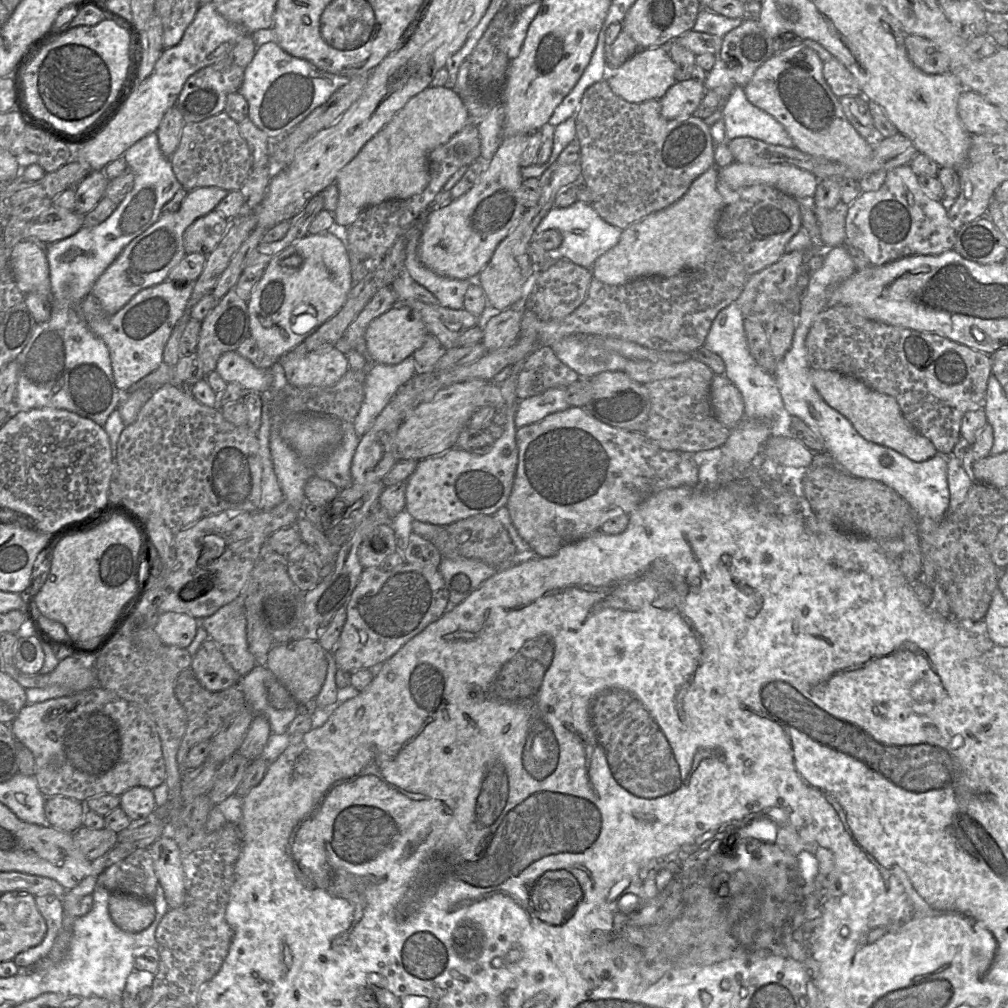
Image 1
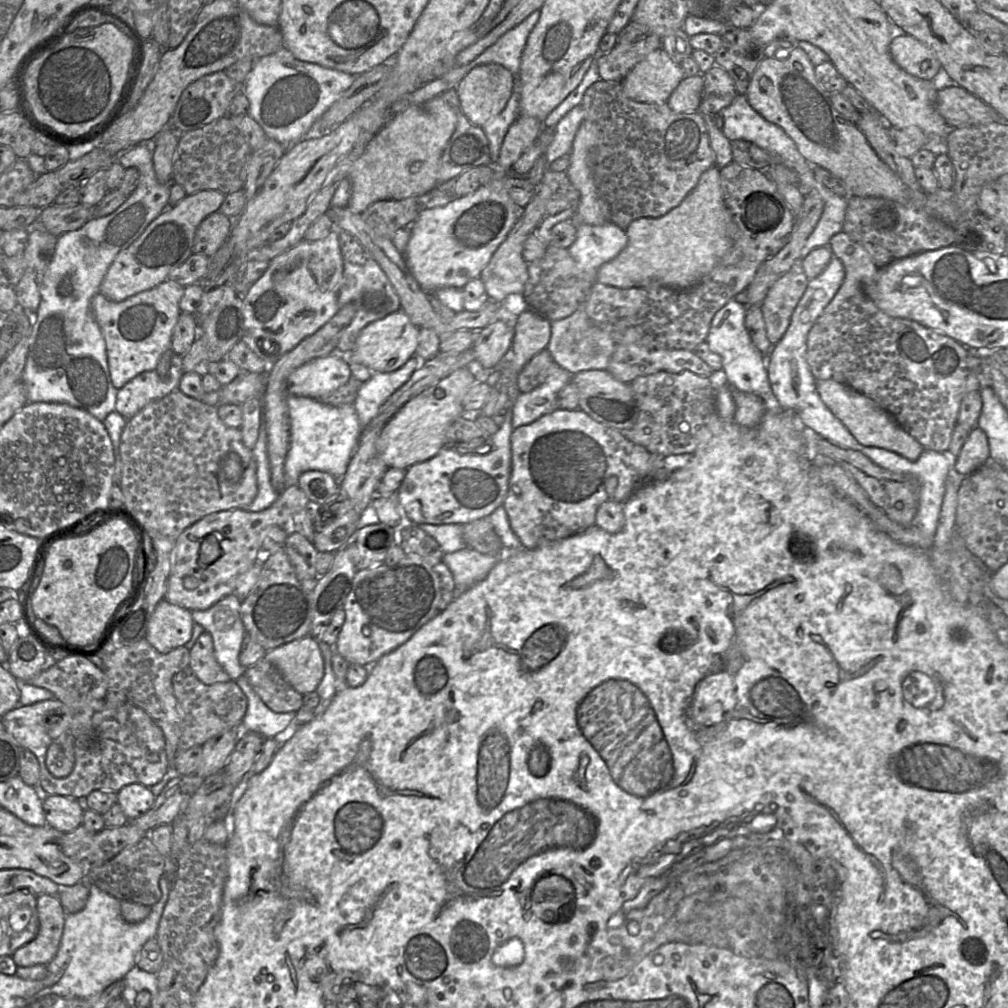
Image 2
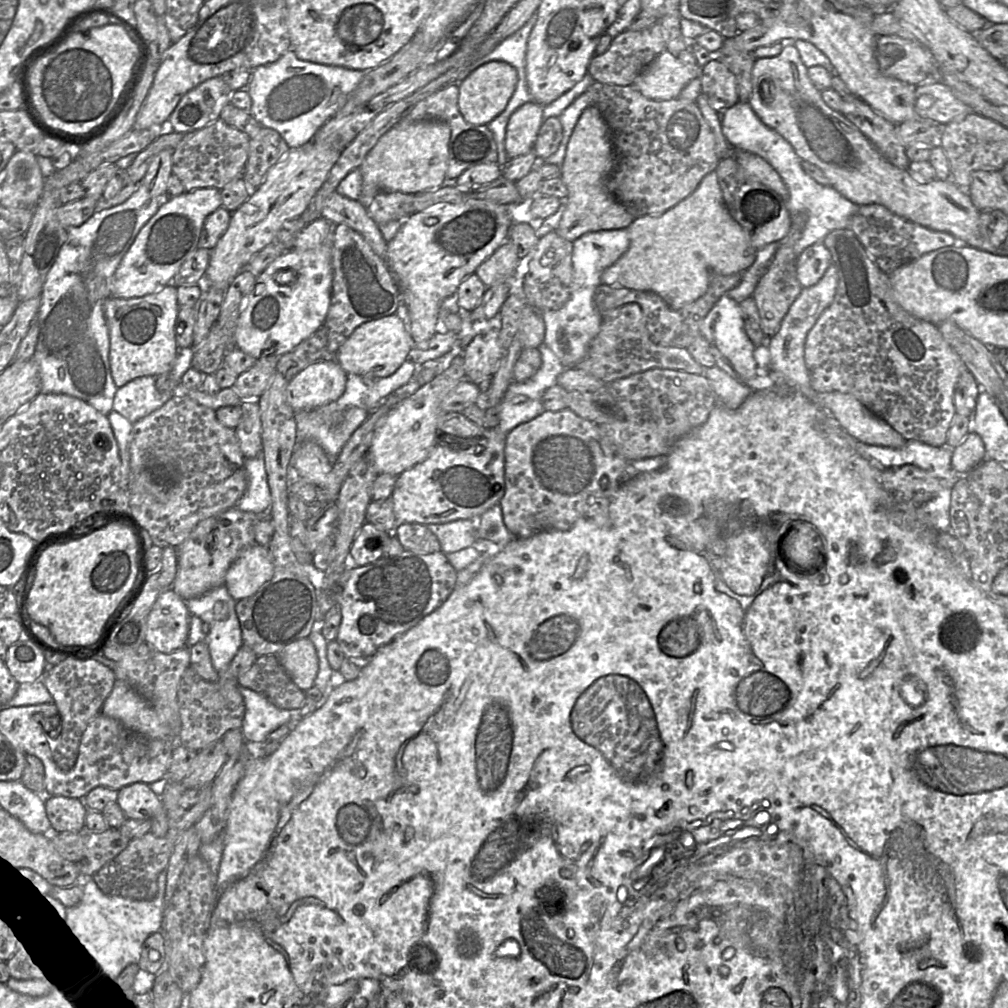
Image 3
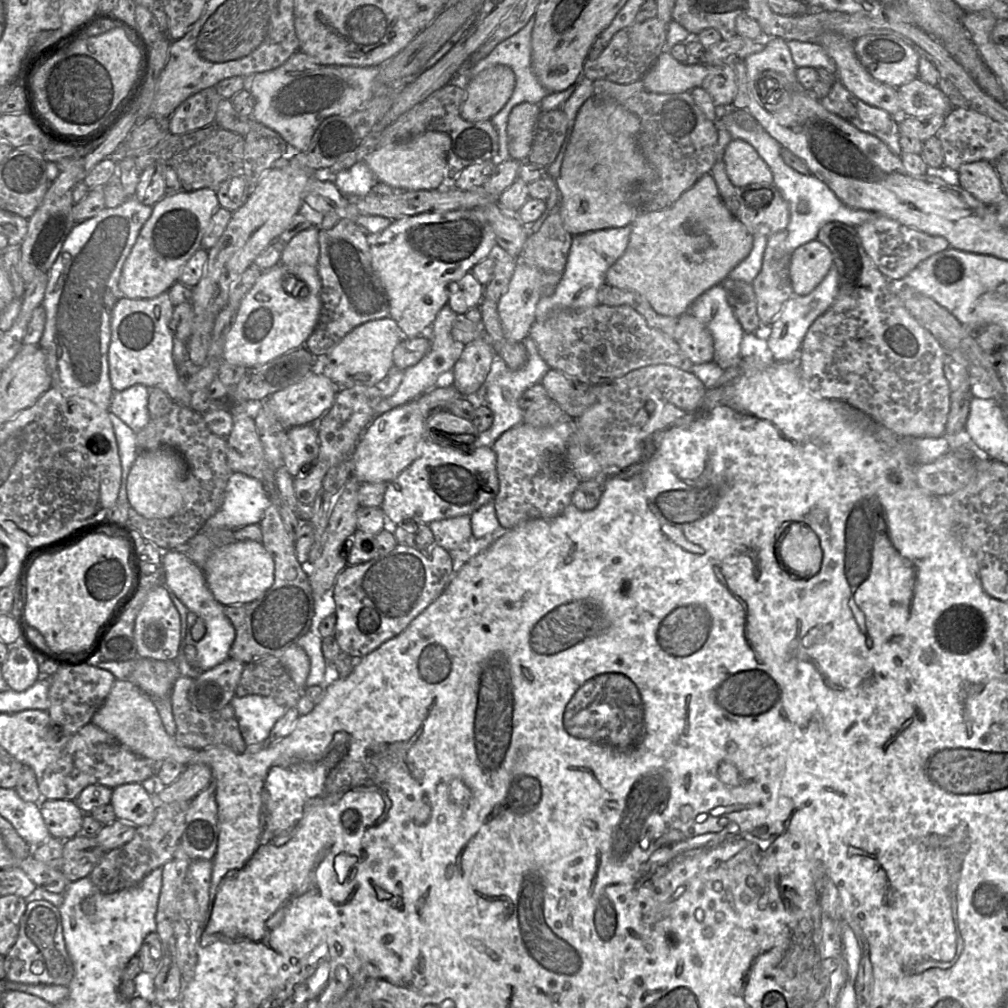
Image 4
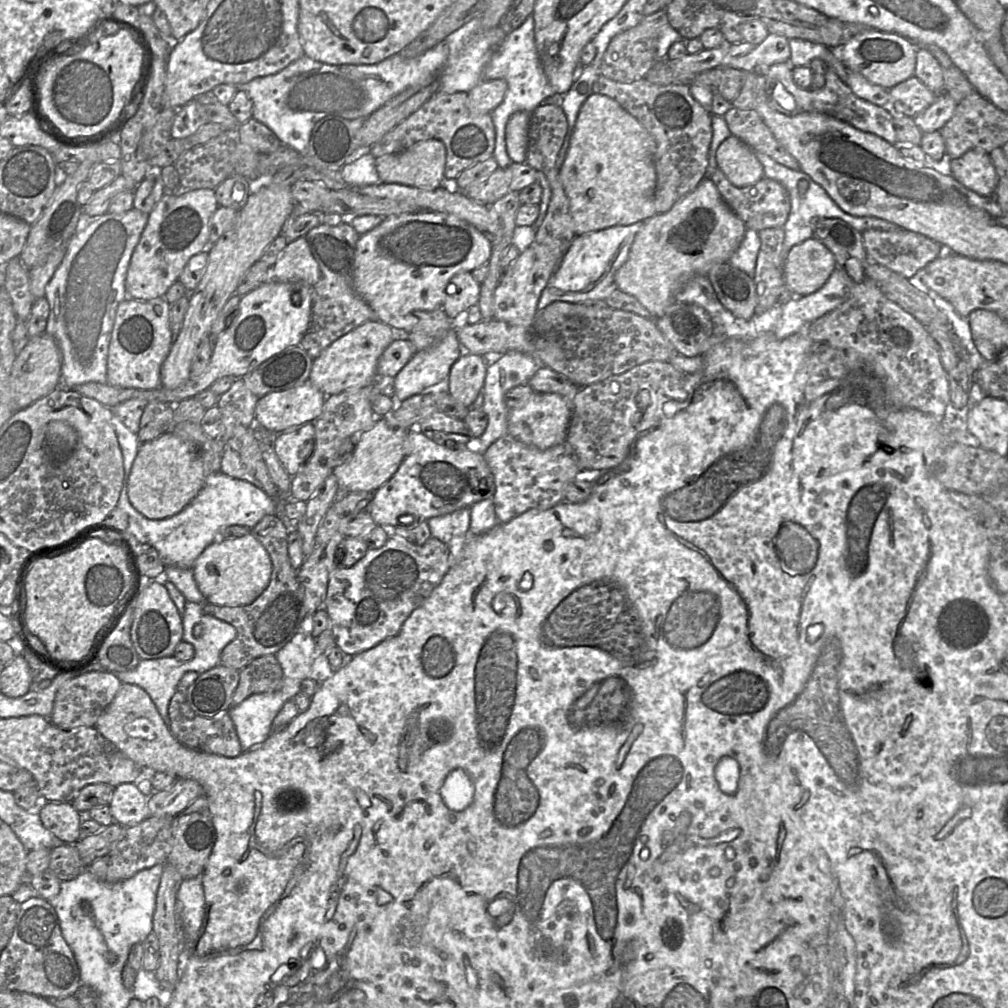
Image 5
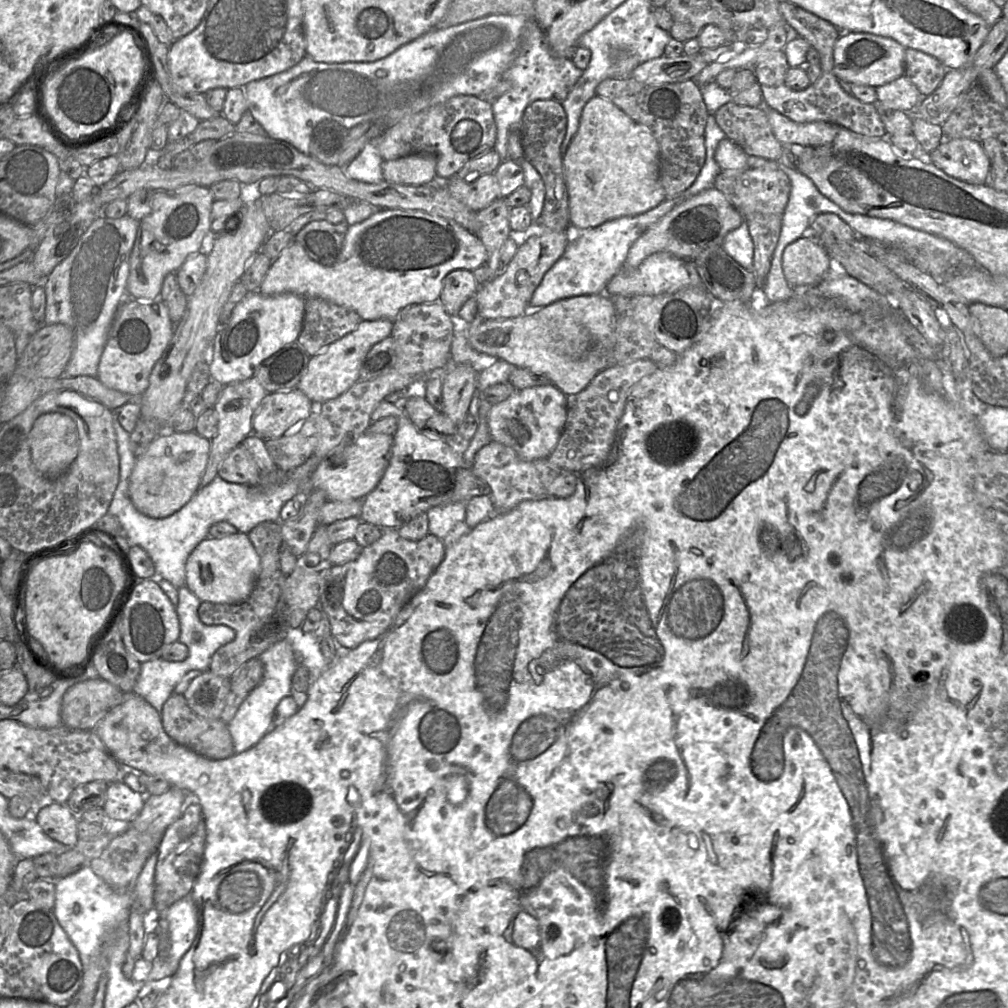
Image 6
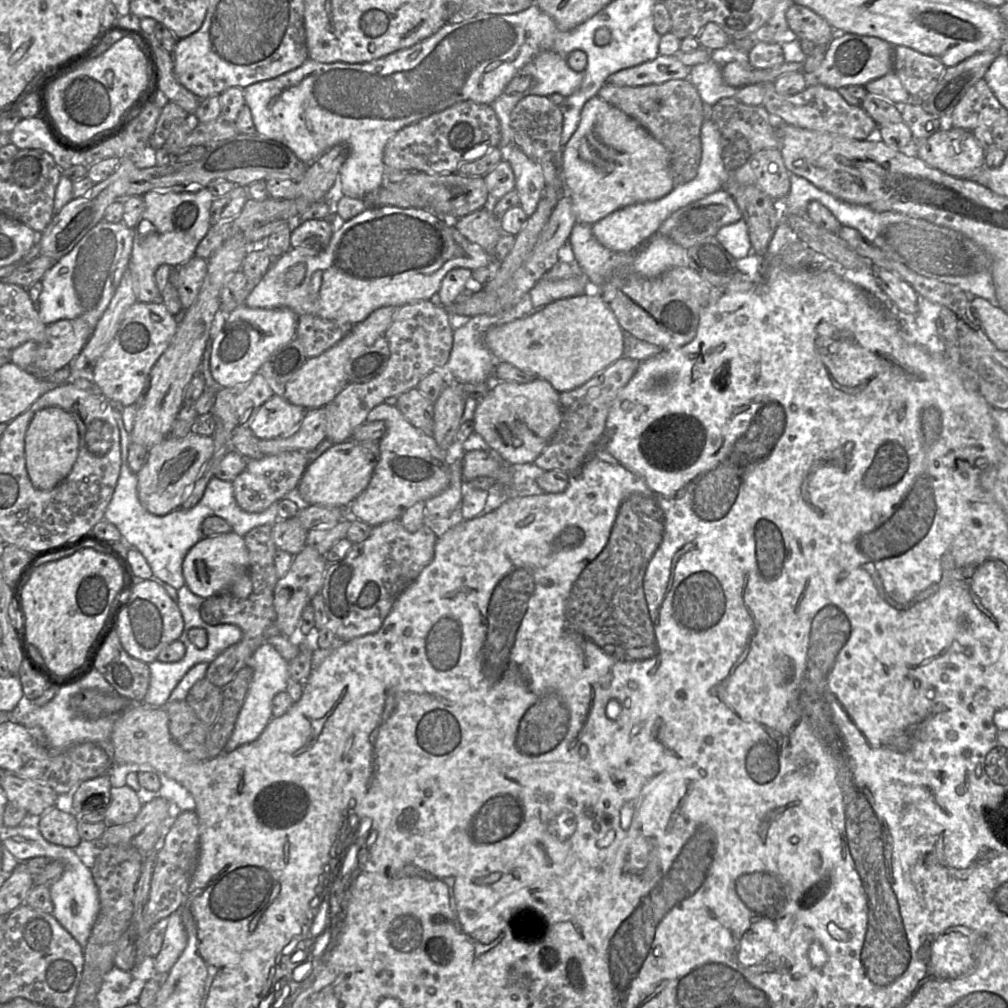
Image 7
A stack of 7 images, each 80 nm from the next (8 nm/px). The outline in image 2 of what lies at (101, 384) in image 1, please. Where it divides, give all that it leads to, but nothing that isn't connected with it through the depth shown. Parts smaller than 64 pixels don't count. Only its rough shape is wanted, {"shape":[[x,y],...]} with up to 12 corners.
{"shape":[[152,142],[114,212],[58,236],[22,379],[28,403],[115,409],[91,300],[168,205]]}

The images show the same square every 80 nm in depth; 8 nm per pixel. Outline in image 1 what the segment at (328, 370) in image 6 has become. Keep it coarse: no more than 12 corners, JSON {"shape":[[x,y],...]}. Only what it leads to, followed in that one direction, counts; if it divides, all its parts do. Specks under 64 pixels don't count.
{"shape":[[398,303],[368,325],[374,363],[395,365],[427,335],[408,306]]}

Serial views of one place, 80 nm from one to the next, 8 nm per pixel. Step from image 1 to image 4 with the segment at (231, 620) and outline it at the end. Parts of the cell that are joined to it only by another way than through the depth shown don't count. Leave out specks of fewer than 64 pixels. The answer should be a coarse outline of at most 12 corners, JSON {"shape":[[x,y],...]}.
{"shape":[[181,549],[164,552],[167,589],[197,617],[206,634],[194,641],[199,670],[229,658],[235,628],[202,569]]}

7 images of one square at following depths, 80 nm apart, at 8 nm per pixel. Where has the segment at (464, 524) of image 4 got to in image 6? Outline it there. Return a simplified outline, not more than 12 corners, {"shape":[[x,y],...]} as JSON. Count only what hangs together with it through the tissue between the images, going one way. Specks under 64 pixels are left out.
{"shape":[[466,503],[427,511],[430,534],[444,539],[465,520]]}

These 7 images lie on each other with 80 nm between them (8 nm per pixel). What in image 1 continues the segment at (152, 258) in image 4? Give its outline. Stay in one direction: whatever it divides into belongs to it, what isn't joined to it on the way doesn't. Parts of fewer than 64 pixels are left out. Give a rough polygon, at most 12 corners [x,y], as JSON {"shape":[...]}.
{"shape":[[199,187],[162,213],[96,280],[106,315],[167,280],[183,236],[228,192]]}

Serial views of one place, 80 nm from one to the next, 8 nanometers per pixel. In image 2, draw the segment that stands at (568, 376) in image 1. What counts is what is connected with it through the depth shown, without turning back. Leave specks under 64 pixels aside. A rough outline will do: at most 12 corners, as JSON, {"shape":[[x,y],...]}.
{"shape":[[547,349],[517,376],[521,393],[541,385],[557,365]]}

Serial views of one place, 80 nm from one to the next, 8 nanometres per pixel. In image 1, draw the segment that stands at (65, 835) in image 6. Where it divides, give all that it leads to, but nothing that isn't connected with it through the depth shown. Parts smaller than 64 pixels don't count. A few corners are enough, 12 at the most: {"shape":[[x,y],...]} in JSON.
{"shape":[[74,798],[45,799],[50,826],[73,833],[87,806]]}

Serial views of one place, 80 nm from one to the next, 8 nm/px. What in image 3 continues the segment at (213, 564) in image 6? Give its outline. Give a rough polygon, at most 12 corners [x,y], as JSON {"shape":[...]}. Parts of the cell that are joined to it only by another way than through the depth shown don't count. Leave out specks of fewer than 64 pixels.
{"shape":[[267,547],[246,548],[224,586],[239,601],[273,576]]}

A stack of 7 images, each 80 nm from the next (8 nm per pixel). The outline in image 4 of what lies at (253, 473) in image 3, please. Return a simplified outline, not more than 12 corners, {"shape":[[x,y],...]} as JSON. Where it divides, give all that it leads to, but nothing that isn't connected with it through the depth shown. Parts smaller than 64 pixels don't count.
{"shape":[[232,473],[220,509],[201,531],[259,524],[263,483]]}

